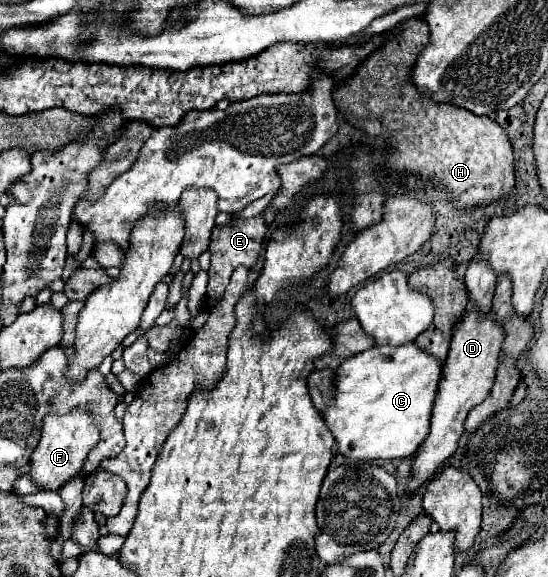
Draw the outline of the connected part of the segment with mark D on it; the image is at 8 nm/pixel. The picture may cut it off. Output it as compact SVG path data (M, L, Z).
M468 309L462 317L462 323L458 323L454 329L450 353L442 371L436 399L434 399L430 433L414 453L412 479L408 483L408 493L414 493L424 481L432 479L436 469L448 457L452 457L454 451L458 449L458 439L464 433L464 421L468 411L480 405L492 389L500 347L502 347L502 329L498 329L498 325L490 321L490 313L482 317L482 313L474 313L474 309Z

